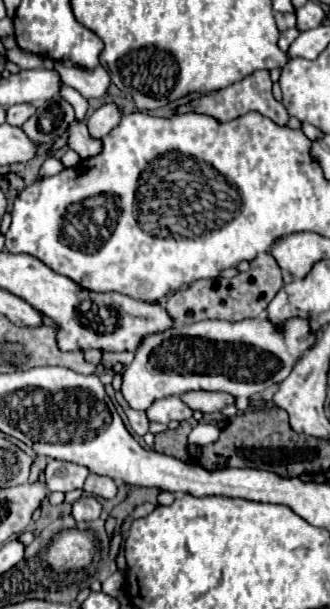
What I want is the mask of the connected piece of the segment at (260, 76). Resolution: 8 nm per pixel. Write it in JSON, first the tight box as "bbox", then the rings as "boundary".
{"bbox":[179,70,289,126],"boundary":[[[267,70],[253,72],[251,76],[243,78],[241,82],[235,82],[235,84],[231,84],[231,86],[219,90],[219,92],[211,92],[207,96],[201,96],[199,100],[189,102],[187,106],[181,106],[179,112],[207,112],[209,116],[215,116],[215,120],[219,120],[219,122],[239,118],[247,112],[261,112],[263,116],[271,118],[279,126],[287,126],[287,120],[289,120],[289,114],[287,114],[285,106],[281,102],[277,102],[271,94],[271,78],[269,78]]]}

